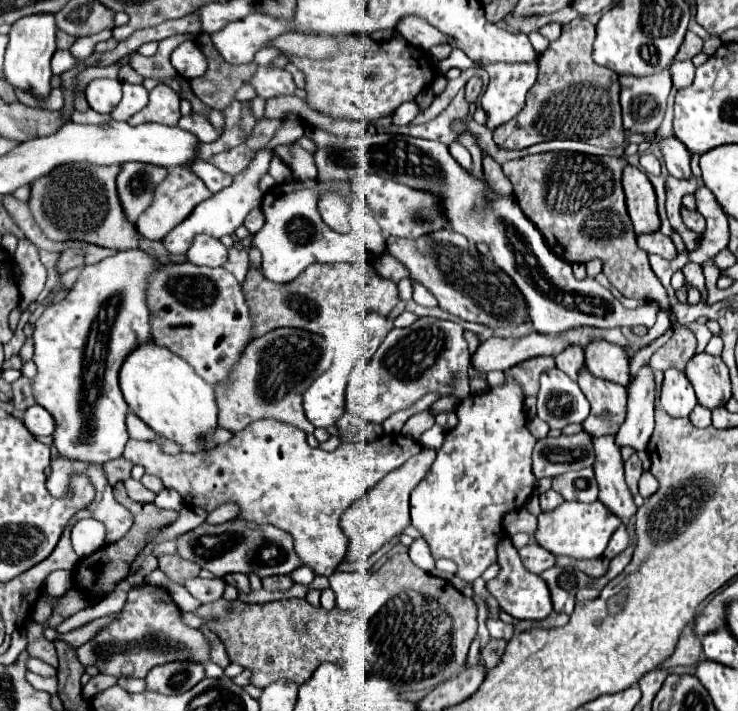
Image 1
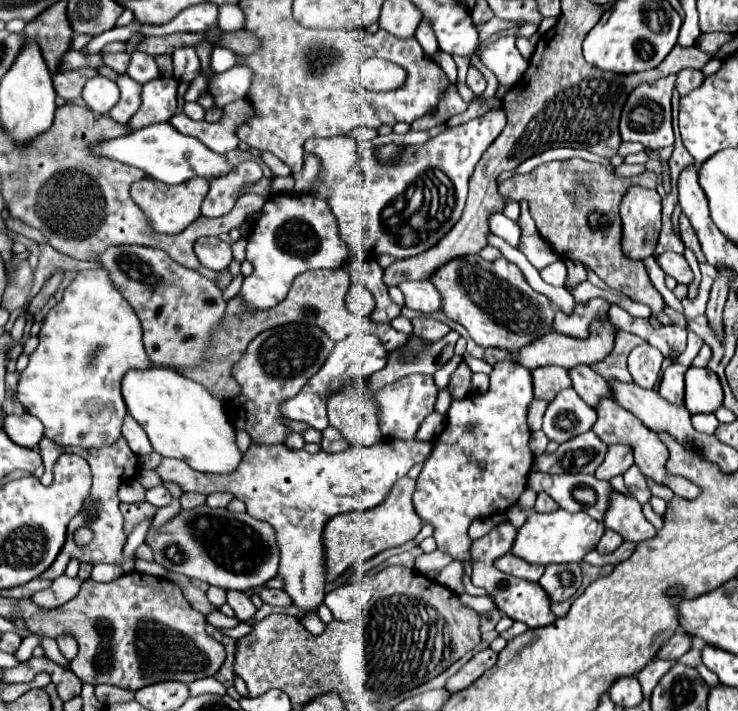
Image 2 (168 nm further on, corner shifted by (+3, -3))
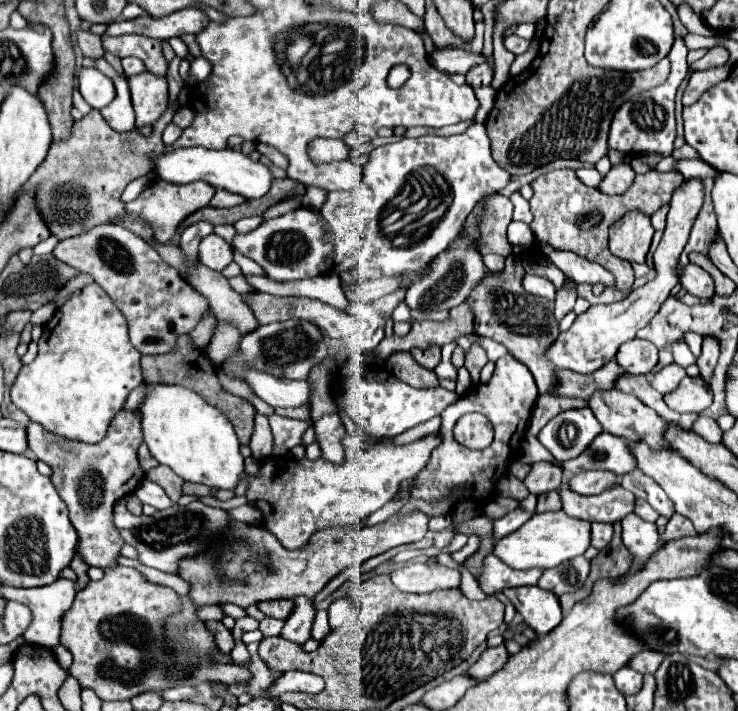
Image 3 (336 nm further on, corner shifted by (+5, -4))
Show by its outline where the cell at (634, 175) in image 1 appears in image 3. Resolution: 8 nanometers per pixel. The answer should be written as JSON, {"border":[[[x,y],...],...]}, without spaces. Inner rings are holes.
{"border":[[[631,210],[621,216],[609,230],[609,250],[627,262],[645,262],[653,240],[651,218]]]}

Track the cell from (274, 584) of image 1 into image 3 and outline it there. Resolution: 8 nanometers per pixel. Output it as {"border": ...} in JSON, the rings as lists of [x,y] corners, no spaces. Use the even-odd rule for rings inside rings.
{"border":[[[265,600],[265,602],[259,602],[257,608],[265,614],[265,616],[271,616],[271,618],[281,618],[285,620],[291,610],[293,610],[293,600]]]}

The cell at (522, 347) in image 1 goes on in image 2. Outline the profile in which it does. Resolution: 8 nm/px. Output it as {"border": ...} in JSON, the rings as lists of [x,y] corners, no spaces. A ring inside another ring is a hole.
{"border":[[[609,317],[607,319],[595,319],[591,323],[589,335],[585,339],[573,339],[573,337],[559,335],[559,333],[553,331],[553,333],[543,335],[535,343],[529,343],[527,347],[523,347],[517,353],[515,359],[517,359],[517,363],[521,363],[527,369],[537,369],[537,367],[543,367],[543,365],[559,365],[559,367],[565,367],[565,369],[571,369],[571,367],[577,367],[577,365],[593,365],[593,363],[603,361],[613,351],[615,335],[617,335],[617,327],[611,323]]]}

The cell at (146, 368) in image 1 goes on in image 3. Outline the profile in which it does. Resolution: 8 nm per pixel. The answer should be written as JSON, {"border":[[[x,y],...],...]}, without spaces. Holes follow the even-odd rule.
{"border":[[[145,384],[145,398],[139,404],[141,430],[151,456],[177,472],[183,480],[209,488],[233,490],[243,472],[243,456],[233,424],[219,408],[205,402],[185,386]]]}

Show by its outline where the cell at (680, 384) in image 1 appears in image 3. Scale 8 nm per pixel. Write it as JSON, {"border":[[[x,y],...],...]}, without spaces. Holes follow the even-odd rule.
{"border":[[[673,362],[673,364],[667,364],[665,368],[661,368],[659,372],[655,372],[655,376],[651,378],[651,386],[653,386],[659,394],[665,396],[665,394],[673,392],[685,376],[687,376],[685,368]]]}

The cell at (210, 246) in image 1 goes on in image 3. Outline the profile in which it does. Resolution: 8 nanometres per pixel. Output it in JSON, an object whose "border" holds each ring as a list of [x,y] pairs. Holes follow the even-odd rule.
{"border":[[[211,234],[211,236],[207,236],[207,238],[199,244],[199,260],[201,260],[207,268],[221,272],[221,270],[233,260],[231,244],[227,244],[221,236]]]}

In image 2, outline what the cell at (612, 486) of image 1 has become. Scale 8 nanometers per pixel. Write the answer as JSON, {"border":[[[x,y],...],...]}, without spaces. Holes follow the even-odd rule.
{"border":[[[611,493],[611,505],[605,513],[605,527],[617,531],[623,539],[631,543],[641,543],[655,535],[655,527],[645,519],[641,503],[631,495]]]}

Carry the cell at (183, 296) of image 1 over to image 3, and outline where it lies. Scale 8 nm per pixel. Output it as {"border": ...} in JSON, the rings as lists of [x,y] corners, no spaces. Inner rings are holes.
{"border":[[[105,224],[81,236],[63,240],[53,256],[79,272],[91,274],[125,314],[131,344],[141,354],[167,354],[177,346],[181,334],[189,334],[209,312],[207,298],[197,292],[179,272],[169,266],[143,238],[125,228]]]}

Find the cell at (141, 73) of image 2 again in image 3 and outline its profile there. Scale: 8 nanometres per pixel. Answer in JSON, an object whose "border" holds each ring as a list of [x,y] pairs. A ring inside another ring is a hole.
{"border":[[[123,58],[121,62],[123,62],[123,72],[125,72],[125,76],[127,76],[127,78],[147,72],[145,64],[143,64],[139,58]]]}

